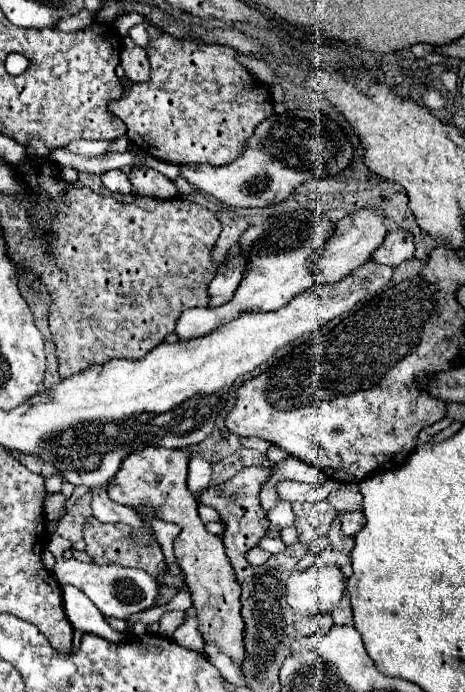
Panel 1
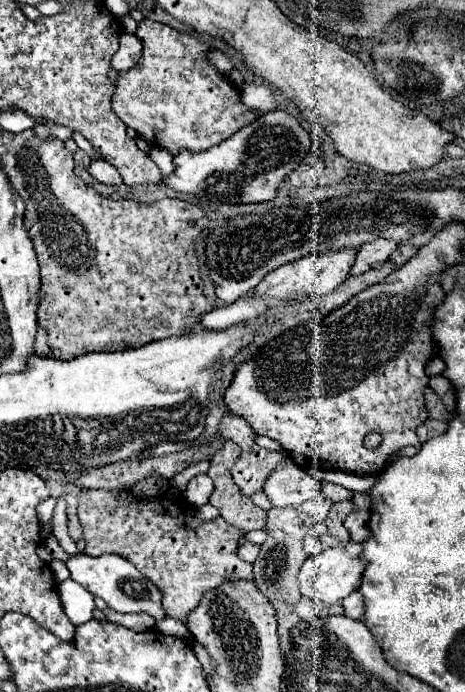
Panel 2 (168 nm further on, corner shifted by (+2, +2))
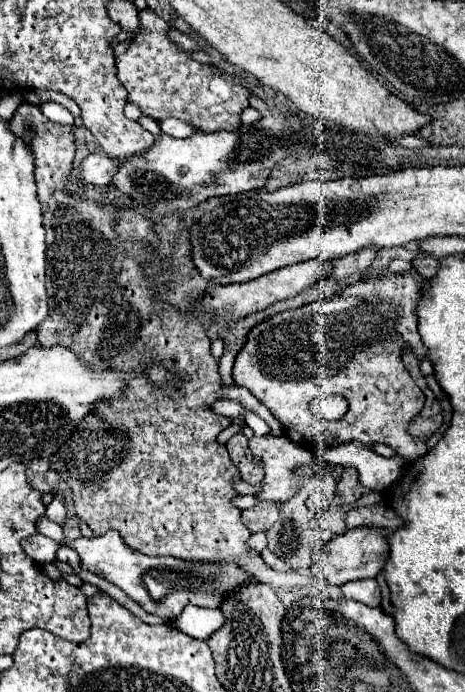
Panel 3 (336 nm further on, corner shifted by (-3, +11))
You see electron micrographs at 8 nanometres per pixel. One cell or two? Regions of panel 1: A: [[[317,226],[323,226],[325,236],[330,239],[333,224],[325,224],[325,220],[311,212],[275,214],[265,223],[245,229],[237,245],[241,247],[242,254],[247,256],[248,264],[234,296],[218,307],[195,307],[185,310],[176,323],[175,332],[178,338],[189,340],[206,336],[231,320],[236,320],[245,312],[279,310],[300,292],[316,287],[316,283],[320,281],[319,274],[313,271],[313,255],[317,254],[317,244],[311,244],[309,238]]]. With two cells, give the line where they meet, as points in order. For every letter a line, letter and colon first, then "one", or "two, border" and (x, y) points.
A: one

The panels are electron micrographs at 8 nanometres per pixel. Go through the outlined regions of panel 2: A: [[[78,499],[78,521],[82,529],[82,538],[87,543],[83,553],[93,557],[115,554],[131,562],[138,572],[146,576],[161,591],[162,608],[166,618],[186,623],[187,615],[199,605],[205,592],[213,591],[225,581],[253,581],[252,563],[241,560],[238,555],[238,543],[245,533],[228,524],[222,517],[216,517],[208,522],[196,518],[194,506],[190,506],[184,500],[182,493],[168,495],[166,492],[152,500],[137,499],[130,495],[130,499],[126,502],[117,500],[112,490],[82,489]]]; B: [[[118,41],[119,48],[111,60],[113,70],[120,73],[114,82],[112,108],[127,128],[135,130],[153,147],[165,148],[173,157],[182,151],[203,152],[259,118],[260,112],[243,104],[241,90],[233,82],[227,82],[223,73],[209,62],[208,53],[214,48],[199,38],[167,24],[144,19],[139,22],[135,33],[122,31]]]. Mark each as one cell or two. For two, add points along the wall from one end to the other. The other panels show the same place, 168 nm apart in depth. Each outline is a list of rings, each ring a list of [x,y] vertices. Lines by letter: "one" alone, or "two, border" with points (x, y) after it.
A: one
B: two, border (133, 33), (140, 41), (141, 55), (135, 65), (120, 73)

